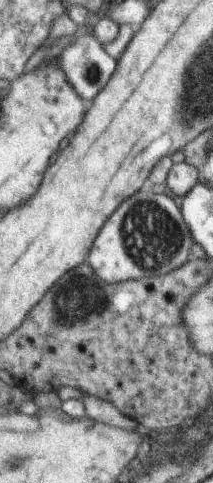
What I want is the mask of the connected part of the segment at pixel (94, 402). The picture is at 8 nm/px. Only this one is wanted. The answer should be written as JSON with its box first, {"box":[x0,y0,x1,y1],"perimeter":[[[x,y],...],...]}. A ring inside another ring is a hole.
{"box":[81,393,138,431],"perimeter":[[[81,393],[81,397],[87,418],[103,425],[125,429],[125,431],[132,431],[137,427],[138,421],[125,416],[111,401],[88,395],[88,393]]]}

